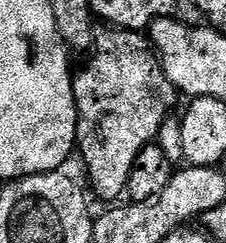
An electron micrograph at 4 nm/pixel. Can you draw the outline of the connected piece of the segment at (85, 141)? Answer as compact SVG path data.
M101 27L96 30L91 50L93 58L86 69L76 70L73 79L73 94L77 108L77 144L79 157L85 160L89 181L105 203L117 203L126 196L131 167L143 147L156 142L163 123L174 112L173 104L179 98L178 90L167 79L161 60L146 34L131 29Z

